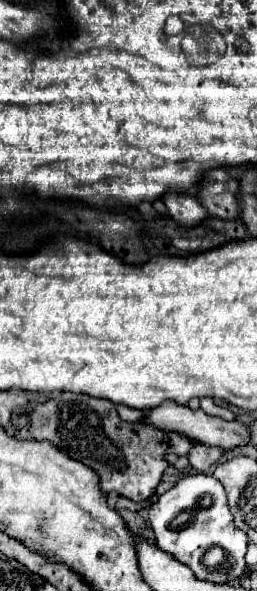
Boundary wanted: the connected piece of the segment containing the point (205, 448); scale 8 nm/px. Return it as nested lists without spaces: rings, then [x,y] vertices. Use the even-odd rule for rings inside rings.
[[[193,445],[189,451],[189,463],[193,469],[207,473],[207,469],[211,469],[215,463],[219,463],[219,459],[223,457],[225,449],[223,447],[209,447],[209,445]]]

